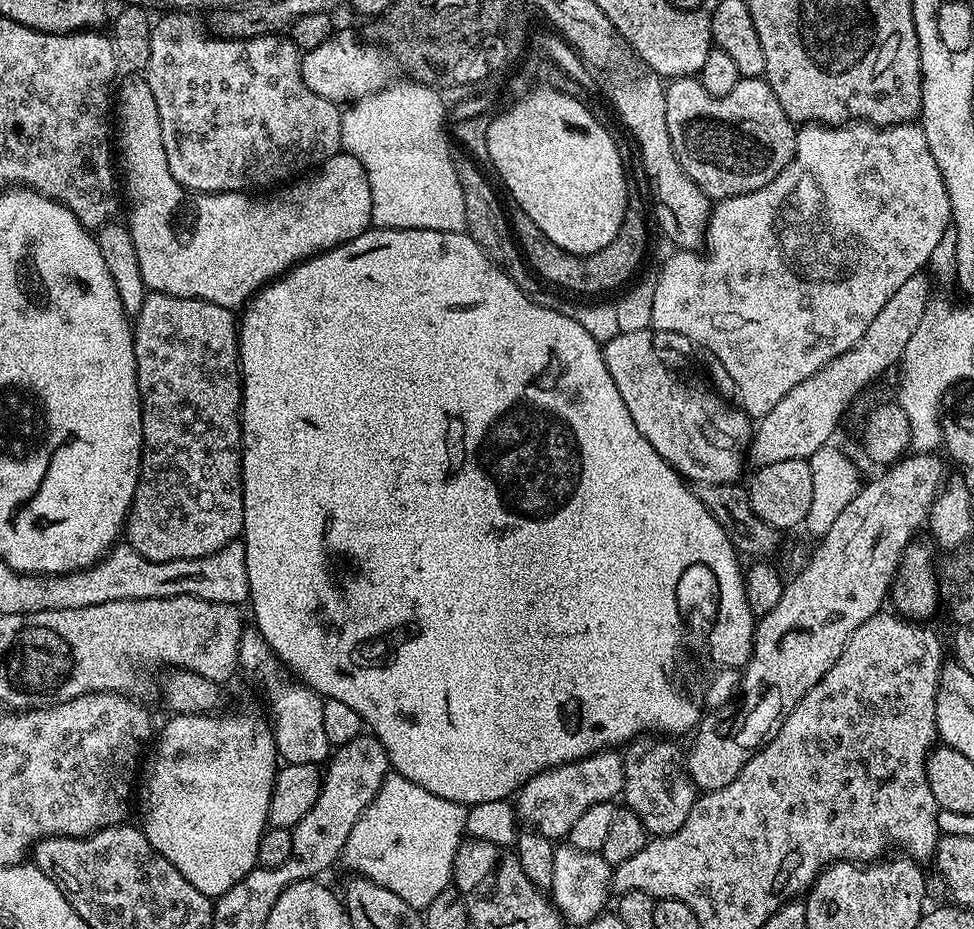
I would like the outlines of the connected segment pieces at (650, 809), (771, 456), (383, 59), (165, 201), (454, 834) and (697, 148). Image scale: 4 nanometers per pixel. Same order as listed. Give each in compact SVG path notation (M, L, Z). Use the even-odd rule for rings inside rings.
M637 738L627 745L624 758L624 791L623 803L631 812L638 814L642 826L649 837L669 836L682 830L682 822L690 818L690 810L698 799L698 789L692 783L686 771L686 756L679 748L677 741L672 738Z
M919 272L908 278L890 301L882 306L865 334L850 350L832 359L805 382L794 386L770 410L770 414L759 419L749 445L748 460L753 467L784 462L789 458L808 459L820 448L829 445L840 420L860 392L903 359L906 345L917 332L918 323L932 296L924 275Z
M333 31L327 40L318 46L307 49L300 57L300 76L306 82L306 86L310 90L314 90L316 96L326 98L331 104L337 106L344 106L349 102L366 98L370 94L388 87L394 80L394 76L392 76L394 62L387 51L371 42L365 42L357 33L356 36L352 32Z
M140 75L123 80L124 77L114 92L114 148L122 173L122 192L128 195L126 227L134 240L138 270L142 272L142 282L148 292L194 298L214 302L214 306L240 310L260 289L285 272L291 272L295 264L320 252L328 252L368 231L372 224L370 182L362 162L343 150L328 157L311 174L301 175L267 194L191 192L183 188L174 174L170 174L166 162L166 149L162 147L162 130L158 122L158 102L154 102L147 79Z
M389 774L380 784L375 798L364 808L358 822L354 822L354 830L350 830L350 836L346 838L342 864L344 862L346 867L353 868L356 876L365 876L378 886L386 886L386 890L398 894L398 898L411 908L428 908L430 902L434 902L434 898L452 884L452 866L466 834L468 811L463 804L438 798L438 794L430 794L430 790L422 790L422 786L414 786L414 782L406 778Z
M682 76L665 87L664 97L666 126L670 130L670 142L674 142L674 154L689 178L713 202L766 186L794 158L797 125L782 110L782 102L774 98L774 90L770 90L763 78L741 78L730 94L715 96L701 86L699 79Z

